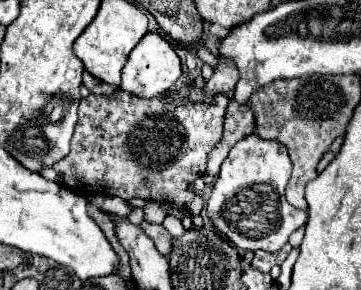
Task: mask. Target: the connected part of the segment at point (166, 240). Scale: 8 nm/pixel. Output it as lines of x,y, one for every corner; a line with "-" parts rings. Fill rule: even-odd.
142,222
140,224
144,228
144,232
154,240
156,248
168,258
172,254
172,236
170,232
162,226
162,224
148,224
148,222

